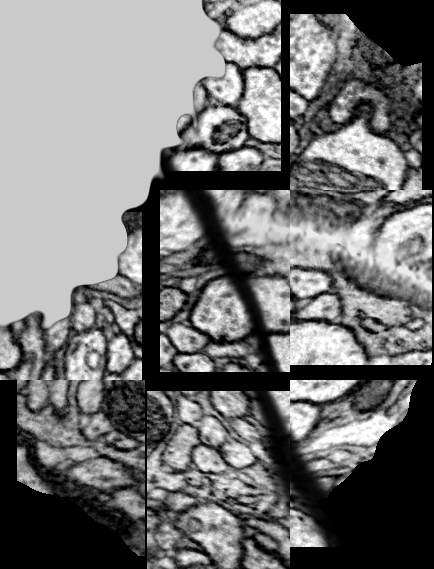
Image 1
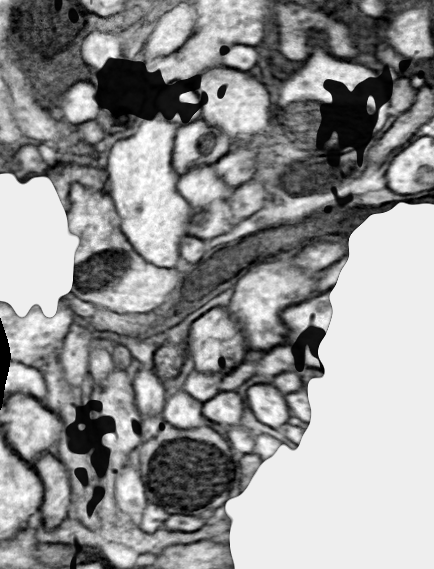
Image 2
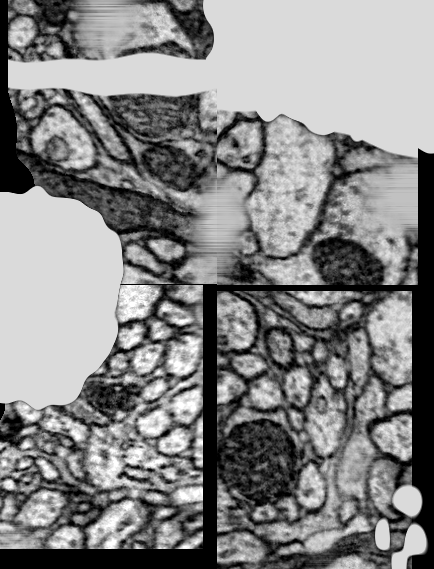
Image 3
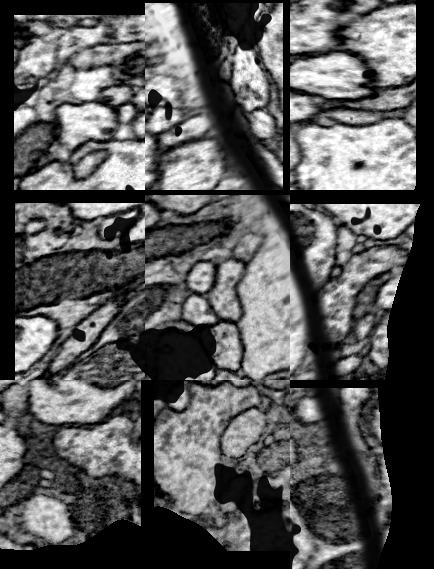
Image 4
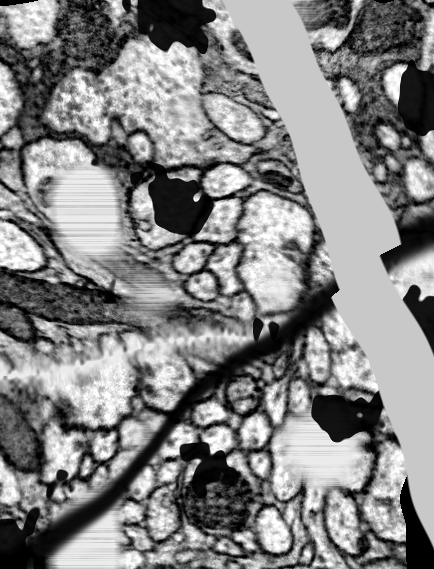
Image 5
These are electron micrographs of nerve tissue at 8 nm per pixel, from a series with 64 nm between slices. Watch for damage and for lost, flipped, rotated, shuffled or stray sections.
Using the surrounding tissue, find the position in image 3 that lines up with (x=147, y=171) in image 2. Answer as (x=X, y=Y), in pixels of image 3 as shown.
(x=288, y=159)

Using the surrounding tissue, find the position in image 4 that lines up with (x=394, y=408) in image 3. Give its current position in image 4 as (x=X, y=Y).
(x=334, y=105)

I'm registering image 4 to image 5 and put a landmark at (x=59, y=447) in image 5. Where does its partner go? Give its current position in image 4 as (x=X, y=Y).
(x=86, y=133)

